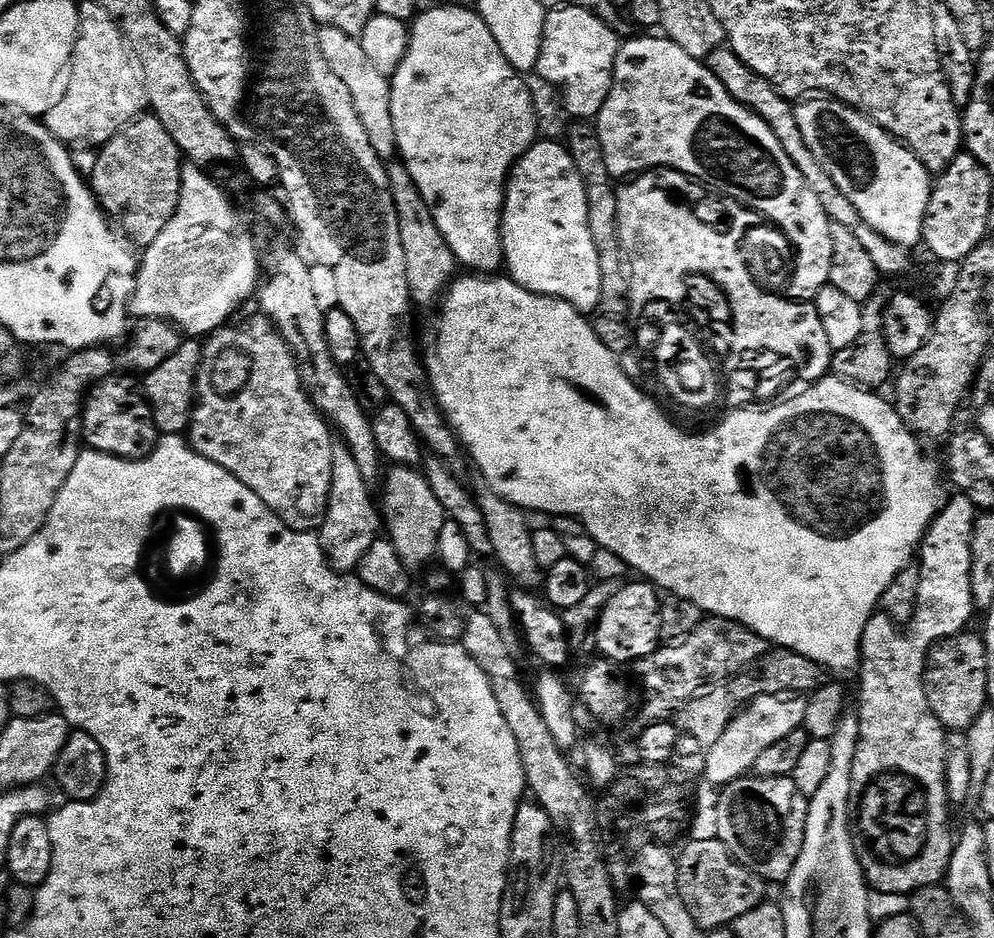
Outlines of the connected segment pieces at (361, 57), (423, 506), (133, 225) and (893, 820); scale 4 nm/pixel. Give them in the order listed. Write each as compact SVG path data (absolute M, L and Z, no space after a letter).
M321 27L316 33L316 41L326 66L330 66L330 70L338 74L342 86L350 90L350 98L354 98L354 110L358 110L358 118L366 134L370 134L370 146L374 146L381 160L391 161L397 155L398 149L394 134L394 114L390 110L392 85L389 77L378 74L378 70L370 66L370 61L363 53L357 37L350 36L337 28Z
M396 466L391 470L393 472L384 484L384 501L378 504L387 539L396 548L405 569L427 569L427 564L437 559L438 534L442 534L446 519L444 511L438 498L434 498L434 490L430 490L428 477L423 471L412 466Z
M141 114L97 151L90 187L105 213L124 212L123 231L137 245L147 246L174 218L180 197L181 167L182 153L174 138L166 134L166 126L157 116Z
M952 494L952 497L947 497L946 503L941 507L940 512L934 518L932 525L928 527L928 533L925 534L923 540L920 541L920 547L918 549L918 567L920 570L920 581L918 582L918 598L916 599L916 609L912 615L911 620L908 621L906 626L897 626L890 617L883 614L874 614L866 622L864 627L864 637L860 643L860 667L858 669L858 677L860 676L860 708L858 707L858 715L860 717L860 741L858 742L858 750L854 754L854 766L852 767L852 799L850 801L851 807L854 809L854 843L856 846L856 854L860 857L860 868L864 871L864 879L869 889L885 892L886 894L898 894L902 897L907 897L909 894L916 892L920 888L931 888L939 885L941 881L947 877L948 867L950 866L950 858L952 857L952 849L954 847L954 832L952 836L952 828L948 825L948 808L950 809L950 801L948 798L948 783L946 782L946 762L948 761L948 742L946 739L946 729L938 722L938 718L934 714L934 710L930 710L930 702L926 698L924 693L924 663L928 661L928 651L940 641L950 638L951 636L958 636L961 632L965 631L969 627L968 624L972 620L972 612L977 611L976 603L972 597L972 591L970 590L970 566L972 565L972 559L970 558L970 546L972 545L972 539L974 538L974 526L976 525L976 518L978 515L978 509L975 504L972 503L970 498L959 494Z

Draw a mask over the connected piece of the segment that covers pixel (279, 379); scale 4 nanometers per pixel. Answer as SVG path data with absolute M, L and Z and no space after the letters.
M259 319L241 328L217 328L203 341L186 440L202 458L222 466L222 470L254 490L254 494L262 498L262 502L275 516L286 520L292 528L308 530L317 518L323 517L328 506L332 481L333 433L328 421L317 412L304 391L296 360L288 344L267 319Z

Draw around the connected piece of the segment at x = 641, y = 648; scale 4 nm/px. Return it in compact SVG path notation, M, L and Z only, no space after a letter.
M625 583L614 598L604 607L594 629L594 644L599 655L605 660L623 666L627 660L639 662L650 654L654 654L661 647L660 638L660 601L661 593L651 583L640 584Z

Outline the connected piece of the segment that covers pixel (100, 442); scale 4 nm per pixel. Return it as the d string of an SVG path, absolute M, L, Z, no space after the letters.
M117 374L93 384L84 398L82 440L93 452L123 460L141 460L155 450L158 433L144 385L135 375Z

